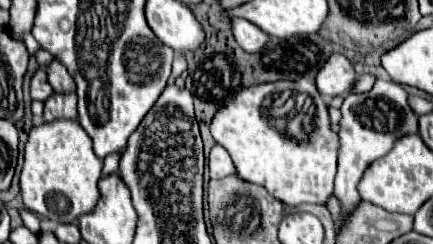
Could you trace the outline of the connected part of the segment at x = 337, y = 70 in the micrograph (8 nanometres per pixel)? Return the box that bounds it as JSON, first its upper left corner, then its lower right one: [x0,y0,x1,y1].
[316,55,356,97]

